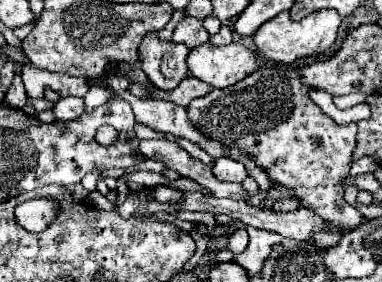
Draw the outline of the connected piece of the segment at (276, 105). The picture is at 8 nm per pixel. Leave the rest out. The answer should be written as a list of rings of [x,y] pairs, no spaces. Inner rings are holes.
[[[287,66],[257,68],[233,88],[211,90],[189,102],[189,122],[207,138],[223,144],[225,152],[239,150],[251,158],[277,184],[295,192],[299,204],[315,212],[327,228],[311,234],[317,248],[335,246],[341,236],[363,222],[363,214],[343,200],[343,180],[353,163],[345,161],[345,150],[355,150],[357,124],[337,124],[311,102],[309,86],[303,86],[297,70]]]

